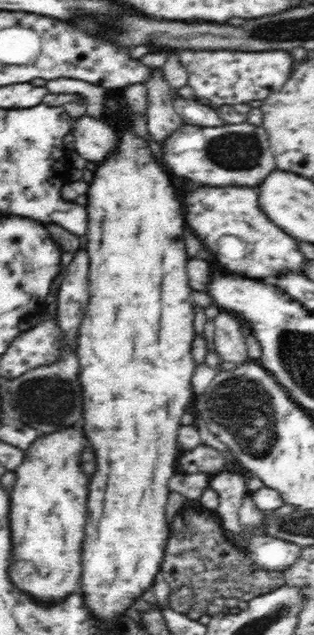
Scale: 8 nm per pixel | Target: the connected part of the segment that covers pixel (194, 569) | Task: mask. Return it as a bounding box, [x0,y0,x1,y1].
[160,505,284,619]

